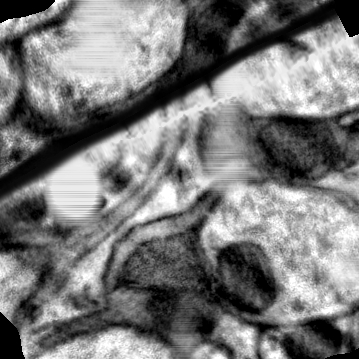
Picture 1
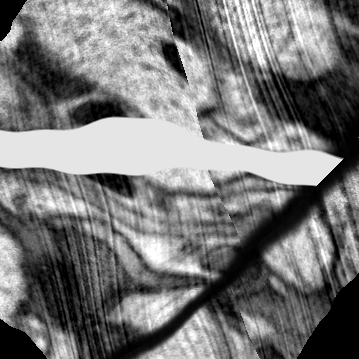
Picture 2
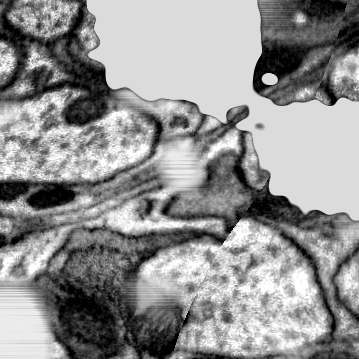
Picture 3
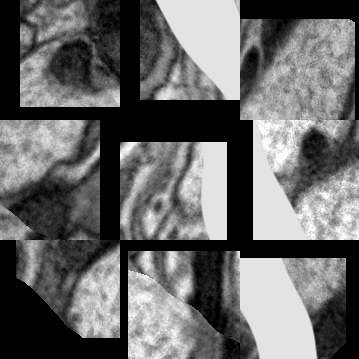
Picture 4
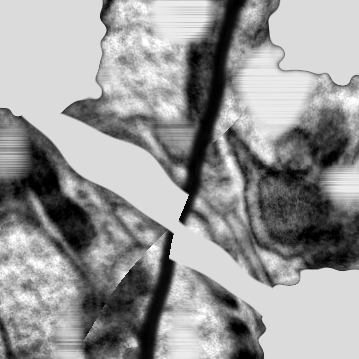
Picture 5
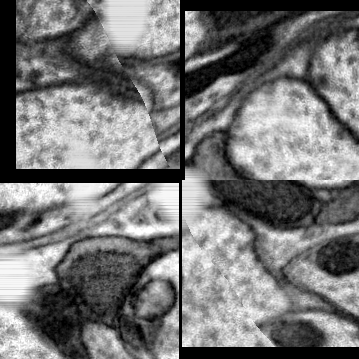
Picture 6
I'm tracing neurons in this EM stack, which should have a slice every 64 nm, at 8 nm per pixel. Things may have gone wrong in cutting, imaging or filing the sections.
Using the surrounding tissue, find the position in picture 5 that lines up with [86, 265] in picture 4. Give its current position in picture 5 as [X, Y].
[191, 45]

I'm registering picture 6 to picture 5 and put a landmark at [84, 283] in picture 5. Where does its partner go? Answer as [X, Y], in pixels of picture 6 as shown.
[147, 56]

